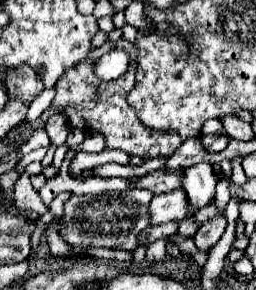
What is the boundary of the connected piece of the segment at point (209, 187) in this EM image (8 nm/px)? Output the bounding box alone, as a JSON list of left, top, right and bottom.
[183,163,217,209]

